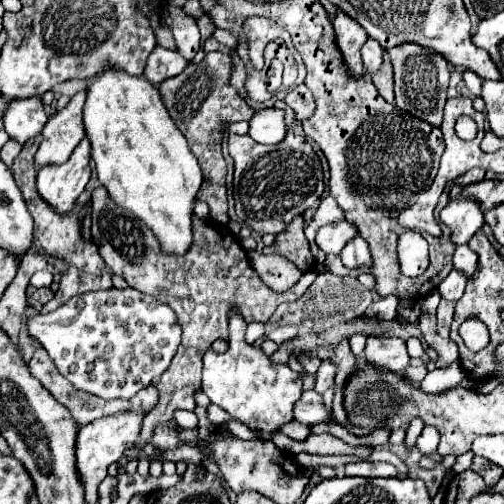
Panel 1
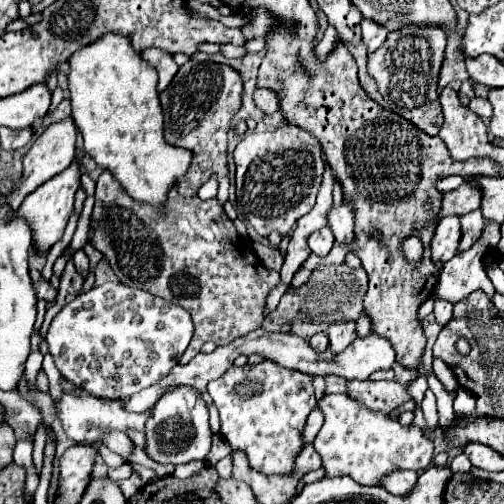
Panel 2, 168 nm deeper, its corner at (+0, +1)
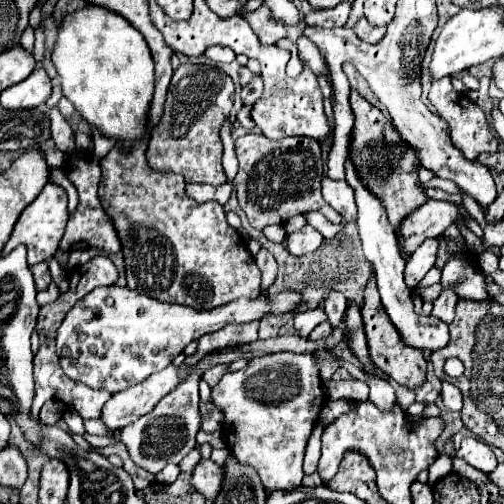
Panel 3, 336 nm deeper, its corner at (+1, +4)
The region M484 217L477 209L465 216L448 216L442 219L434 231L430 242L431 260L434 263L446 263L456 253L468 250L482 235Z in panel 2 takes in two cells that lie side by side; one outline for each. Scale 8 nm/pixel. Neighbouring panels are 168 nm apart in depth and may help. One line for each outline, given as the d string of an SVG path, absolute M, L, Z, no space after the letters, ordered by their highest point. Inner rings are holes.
M479 209L460 217L461 239L457 253L466 251L474 245L475 240L478 240L479 236L482 235L483 225L484 217Z
M448 216L442 219L434 231L434 238L430 242L431 260L434 263L446 263L456 253L461 239L461 226L459 216Z

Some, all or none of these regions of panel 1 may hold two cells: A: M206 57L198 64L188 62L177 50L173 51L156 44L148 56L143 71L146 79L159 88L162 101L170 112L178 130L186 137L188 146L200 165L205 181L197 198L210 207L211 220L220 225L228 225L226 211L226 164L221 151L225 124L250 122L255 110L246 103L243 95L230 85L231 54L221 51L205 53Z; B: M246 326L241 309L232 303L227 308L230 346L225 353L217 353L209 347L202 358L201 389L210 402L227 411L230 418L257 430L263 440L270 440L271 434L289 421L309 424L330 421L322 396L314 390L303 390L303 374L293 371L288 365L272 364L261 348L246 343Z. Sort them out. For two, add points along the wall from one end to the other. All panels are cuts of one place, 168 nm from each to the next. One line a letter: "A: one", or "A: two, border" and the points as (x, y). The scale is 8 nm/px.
A: two, border (189, 62), (180, 72), (165, 78), (158, 86)
B: two, border (303, 390), (292, 406), (294, 419)

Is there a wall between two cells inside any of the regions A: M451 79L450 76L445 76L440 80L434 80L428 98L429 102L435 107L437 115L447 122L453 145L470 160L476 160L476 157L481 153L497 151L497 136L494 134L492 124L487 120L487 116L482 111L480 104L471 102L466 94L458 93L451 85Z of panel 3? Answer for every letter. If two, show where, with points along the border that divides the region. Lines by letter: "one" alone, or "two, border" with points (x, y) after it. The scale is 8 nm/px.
A: one

